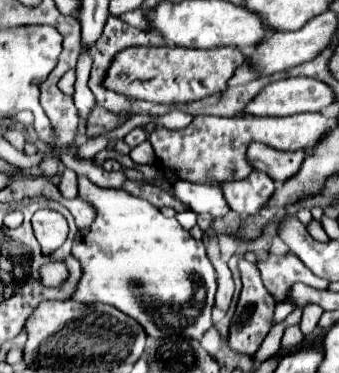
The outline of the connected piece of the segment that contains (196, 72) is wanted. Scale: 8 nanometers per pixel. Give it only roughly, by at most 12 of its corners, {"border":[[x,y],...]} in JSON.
{"border":[[133,46],[103,84],[155,104],[227,90],[237,48]]}

